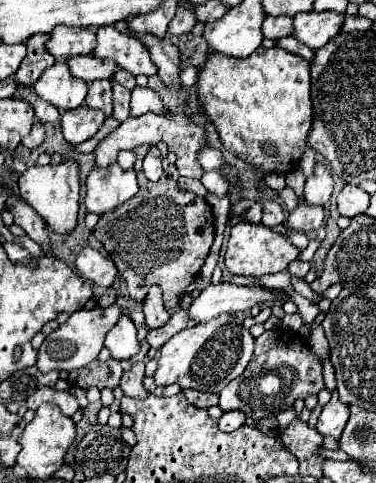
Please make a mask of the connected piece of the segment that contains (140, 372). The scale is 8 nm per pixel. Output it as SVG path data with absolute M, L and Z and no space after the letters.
M136 362L130 370L126 370L120 378L120 388L124 390L126 396L132 396L132 398L146 398L148 392L146 388L142 386L142 378L144 378L144 364L142 362Z

